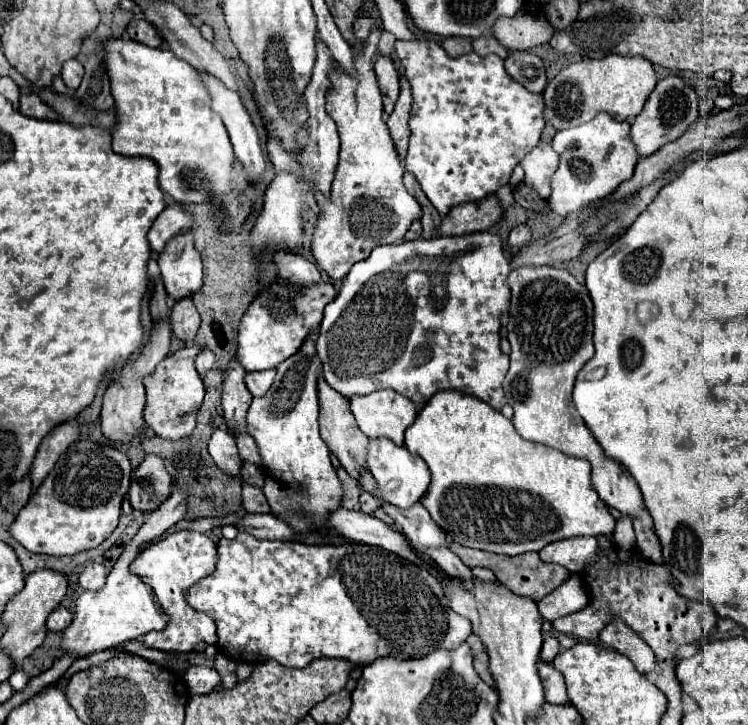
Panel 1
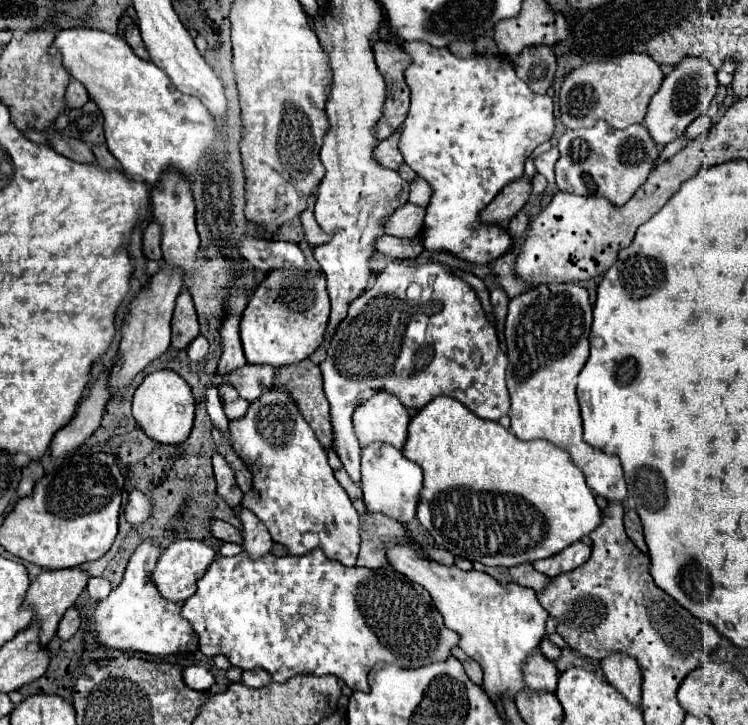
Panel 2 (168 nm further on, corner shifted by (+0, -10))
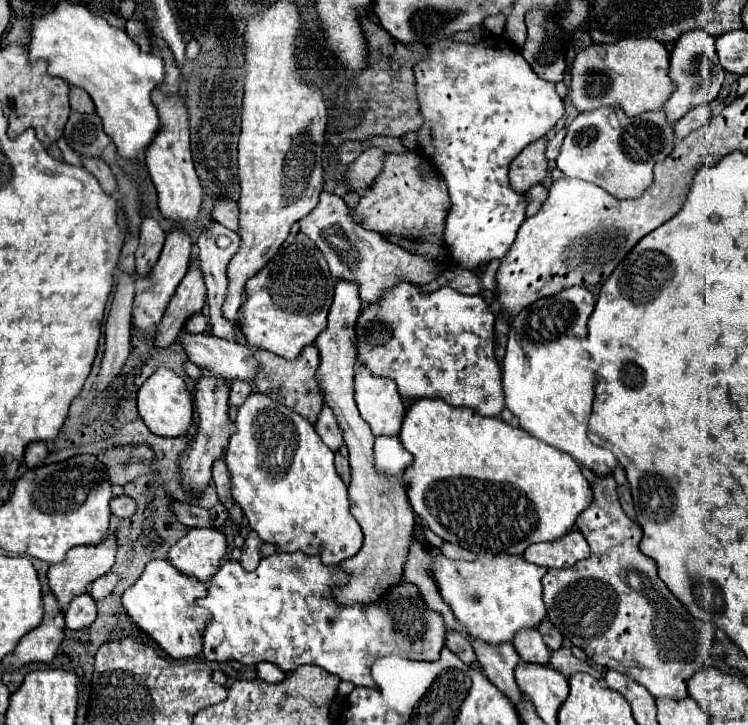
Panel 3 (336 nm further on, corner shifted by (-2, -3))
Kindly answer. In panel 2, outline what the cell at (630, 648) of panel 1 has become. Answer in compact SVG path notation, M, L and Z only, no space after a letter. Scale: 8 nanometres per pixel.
M611 654L601 662L603 676L625 700L633 706L641 706L641 670L637 662L625 654Z

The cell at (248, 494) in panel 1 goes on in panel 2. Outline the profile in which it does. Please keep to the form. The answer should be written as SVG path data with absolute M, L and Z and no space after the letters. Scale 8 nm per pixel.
M249 510L241 512L241 522L243 522L243 544L241 544L243 550L251 556L251 560L265 556L273 546L273 540L269 536L267 528Z

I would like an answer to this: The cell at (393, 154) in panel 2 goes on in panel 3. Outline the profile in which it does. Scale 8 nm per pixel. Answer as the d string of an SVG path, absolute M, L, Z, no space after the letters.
M371 147L367 151L363 151L349 167L347 167L347 183L355 189L355 191L363 191L367 189L373 179L383 171L383 163L385 163L385 151L379 147Z

